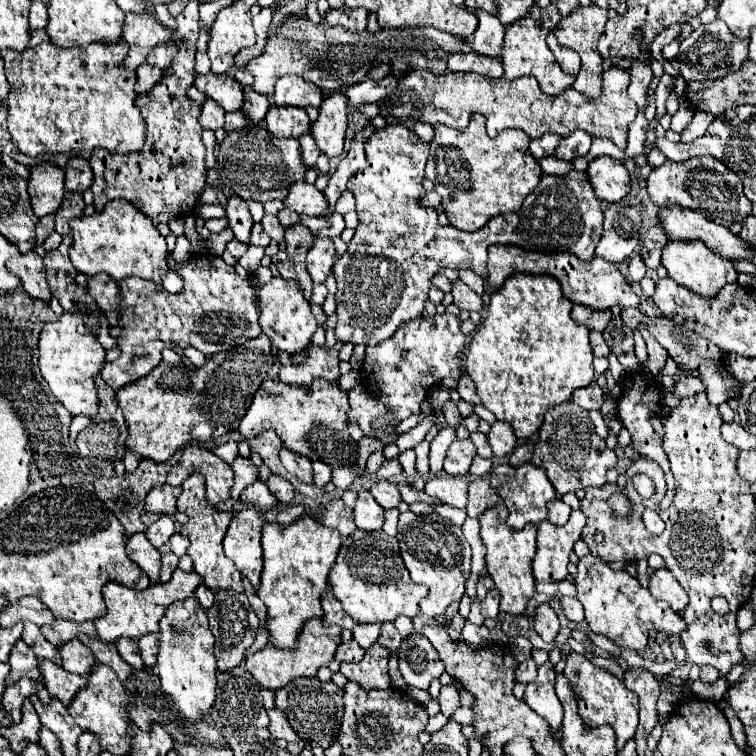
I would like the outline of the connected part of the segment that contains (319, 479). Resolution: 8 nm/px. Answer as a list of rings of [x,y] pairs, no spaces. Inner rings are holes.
[[[313,461],[313,471],[315,471],[315,485],[323,487],[331,481],[331,467],[321,463],[321,461]]]

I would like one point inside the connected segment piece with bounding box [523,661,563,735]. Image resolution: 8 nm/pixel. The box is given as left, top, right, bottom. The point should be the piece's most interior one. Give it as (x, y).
(540, 696)

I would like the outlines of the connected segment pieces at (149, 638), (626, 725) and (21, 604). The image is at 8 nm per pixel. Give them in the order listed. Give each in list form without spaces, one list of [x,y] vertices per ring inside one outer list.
[[[145,635],[139,641],[139,649],[141,649],[141,659],[147,667],[155,667],[157,663],[157,651],[159,651],[159,639],[157,635]]]
[[[569,653],[563,675],[573,685],[573,691],[575,691],[577,703],[579,703],[579,715],[585,721],[585,725],[589,725],[589,727],[611,725],[617,733],[617,739],[619,739],[617,749],[621,751],[621,747],[625,747],[625,743],[629,739],[633,739],[635,729],[637,729],[637,715],[639,715],[637,697],[623,685],[623,681],[619,681],[609,671],[593,665],[589,659],[585,659],[579,653]]]
[[[23,597],[7,605],[7,609],[1,613],[1,627],[13,627],[19,621],[31,621],[37,627],[43,627],[43,625],[53,623],[55,617],[39,599]]]

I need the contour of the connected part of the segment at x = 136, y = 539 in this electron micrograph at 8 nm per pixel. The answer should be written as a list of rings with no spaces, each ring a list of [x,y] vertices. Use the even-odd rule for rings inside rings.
[[[135,533],[127,541],[127,555],[129,559],[139,565],[151,581],[159,581],[161,573],[161,555],[159,551],[147,541],[145,533]]]

